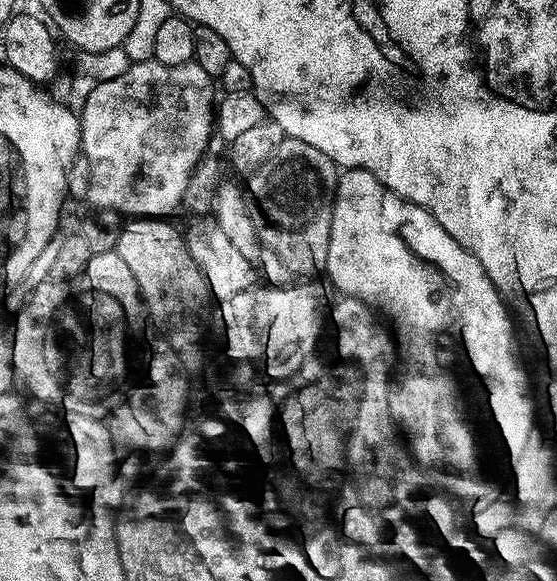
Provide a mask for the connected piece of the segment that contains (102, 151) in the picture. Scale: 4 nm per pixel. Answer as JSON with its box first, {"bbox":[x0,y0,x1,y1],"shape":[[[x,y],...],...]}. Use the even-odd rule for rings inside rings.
{"bbox":[79,60,217,216],"shape":[[[193,60],[185,64],[132,62],[131,67],[105,84],[97,84],[81,103],[79,137],[81,154],[89,160],[88,203],[97,210],[116,210],[124,216],[167,216],[183,201],[194,166],[201,160],[215,125],[217,82]]]}

